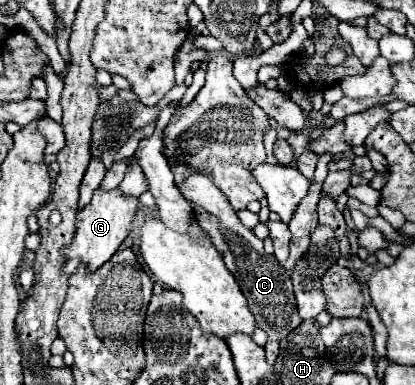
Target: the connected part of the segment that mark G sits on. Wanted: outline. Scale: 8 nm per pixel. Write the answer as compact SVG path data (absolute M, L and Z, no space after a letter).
M98 189L90 205L76 213L76 233L74 233L72 243L62 247L62 255L66 259L80 259L80 263L86 265L86 271L94 273L116 253L118 245L126 239L132 215L138 209L138 205L140 203L134 197L124 197L122 193L116 193L116 191Z

